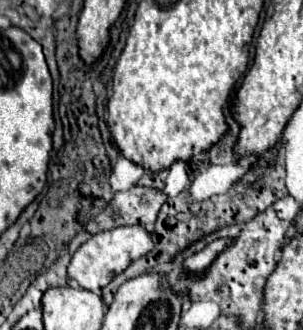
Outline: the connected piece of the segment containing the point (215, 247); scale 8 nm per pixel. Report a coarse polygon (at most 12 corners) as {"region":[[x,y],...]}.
{"region":[[227,239],[209,243],[203,251],[195,253],[185,261],[187,271],[203,273],[203,267],[215,259]]}

